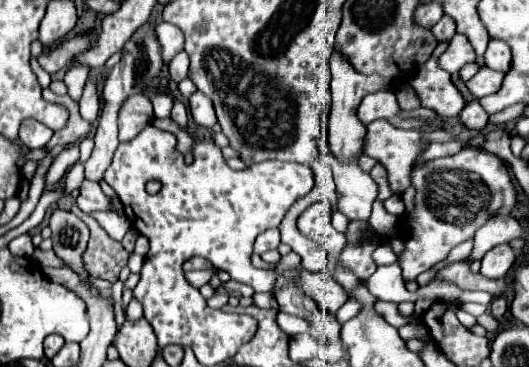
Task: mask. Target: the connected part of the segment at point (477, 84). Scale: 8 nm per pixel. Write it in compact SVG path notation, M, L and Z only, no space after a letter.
M483 65L483 67L467 81L467 87L469 87L469 91L473 93L473 97L479 99L479 97L485 97L485 95L495 93L495 91L501 87L503 75L505 75L505 73L497 73L495 69L489 69L487 65Z

